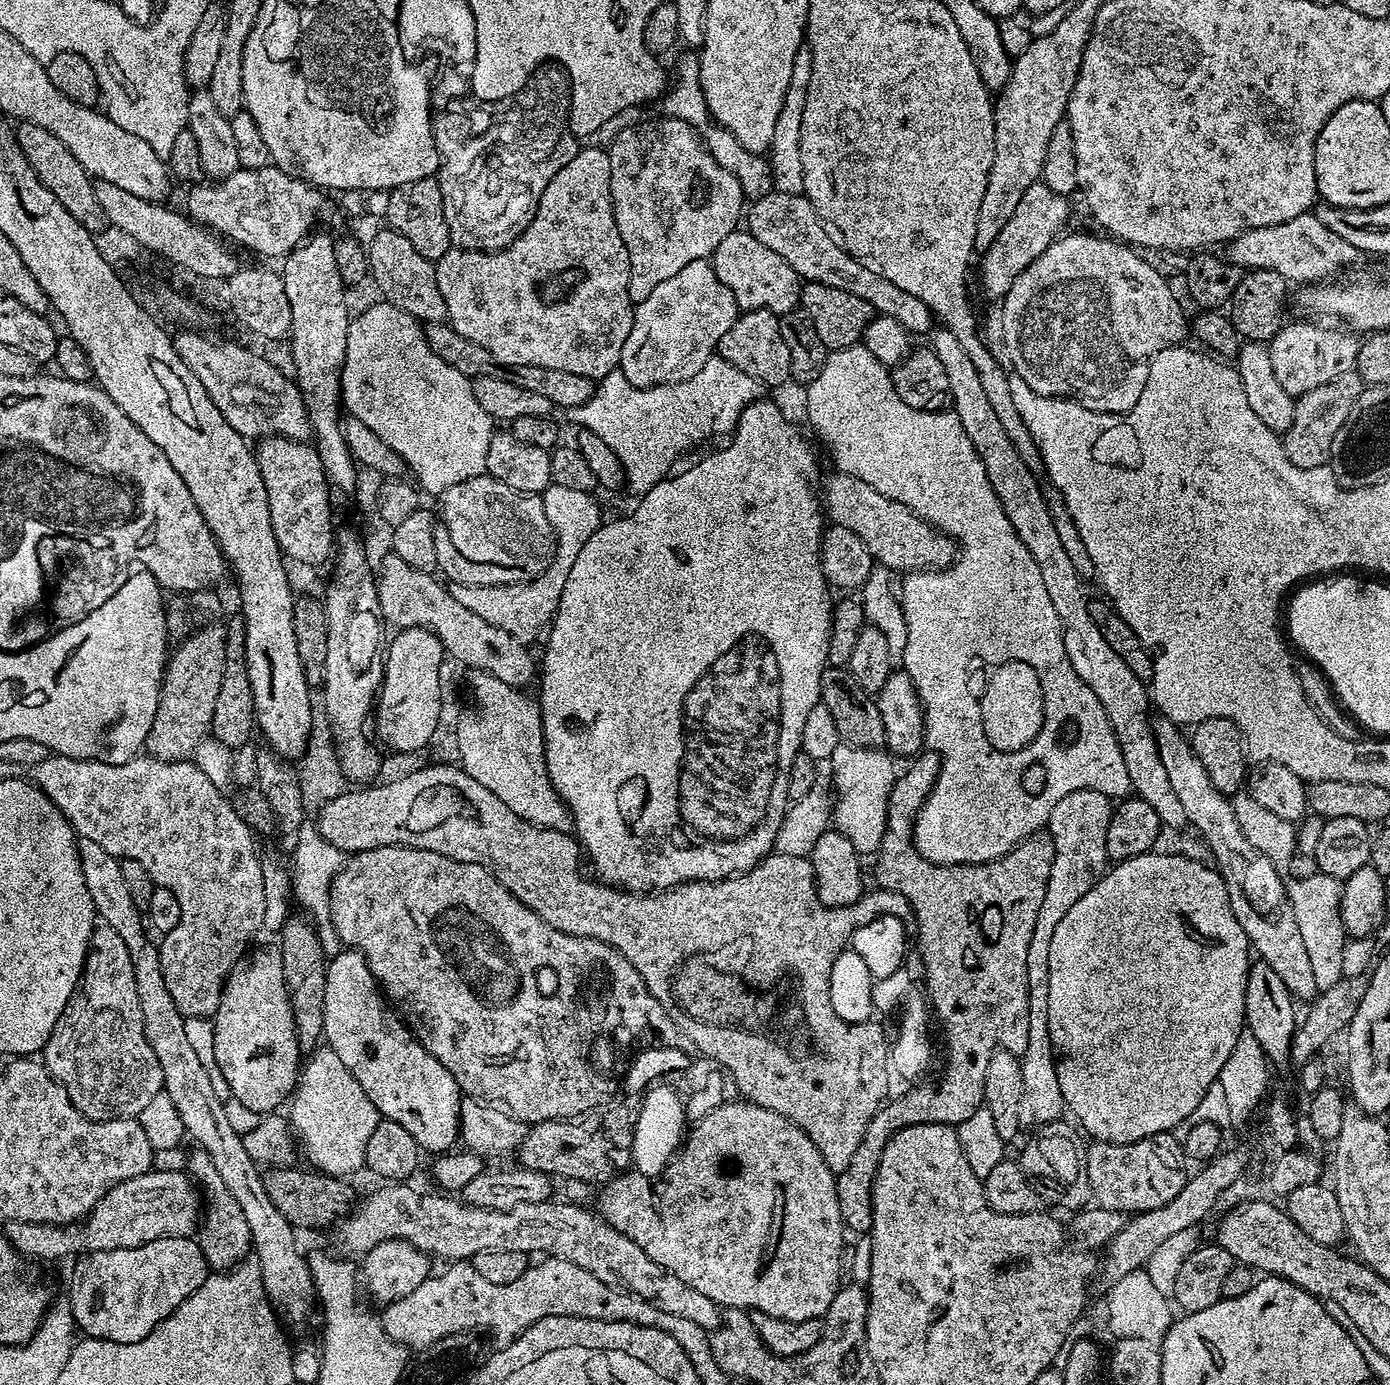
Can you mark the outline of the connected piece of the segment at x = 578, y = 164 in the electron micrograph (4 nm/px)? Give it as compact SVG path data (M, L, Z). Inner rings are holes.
M581 147L554 174L550 186L542 194L538 202L538 210L526 226L526 230L514 241L509 248L503 248L497 252L475 252L465 248L451 247L441 260L435 261L436 277L438 278L438 290L442 290L442 302L446 302L448 311L447 323L451 324L462 338L470 338L470 342L478 342L490 350L493 360L506 366L546 366L550 370L567 370L570 374L582 374L594 382L599 381L606 374L617 371L622 346L626 346L626 338L632 329L632 314L634 305L628 287L630 286L630 258L626 254L626 246L622 242L622 234L618 234L618 226L612 209L612 195L610 194L610 158L607 151L601 148Z

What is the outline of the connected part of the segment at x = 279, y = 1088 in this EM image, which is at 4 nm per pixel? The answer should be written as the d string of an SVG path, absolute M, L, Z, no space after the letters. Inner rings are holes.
M276 946L255 948L233 966L227 982L224 983L214 1017L214 1066L226 1080L232 1098L238 1099L254 1112L272 1114L284 1099L287 1101L293 1095L302 1071L302 1053L296 1037L280 949Z

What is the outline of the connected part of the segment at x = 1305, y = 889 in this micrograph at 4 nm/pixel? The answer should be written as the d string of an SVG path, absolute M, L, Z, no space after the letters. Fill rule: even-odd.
M1311 874L1304 876L1287 885L1288 896L1294 906L1294 918L1298 918L1298 930L1302 933L1302 942L1310 957L1310 967L1314 970L1314 982L1317 989L1328 988L1340 979L1342 974L1342 946L1346 939L1342 914L1340 913L1340 899L1344 889L1341 881Z

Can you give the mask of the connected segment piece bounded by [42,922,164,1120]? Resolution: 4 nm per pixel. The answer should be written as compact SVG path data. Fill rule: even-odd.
M103 922L97 923L88 943L88 957L84 960L84 975L80 977L80 983L76 985L76 992L70 998L67 1006L62 1010L62 1014L50 1034L50 1038L45 1042L42 1049L42 1063L44 1067L56 1079L56 1083L61 1084L66 1092L70 1094L70 1100L74 1102L74 1106L78 1106L78 1110L82 1110L82 1114L86 1114L86 1118L90 1118L91 1120L127 1120L139 1117L141 1110L154 1099L154 1094L164 1091L162 1066L158 1064L158 1054L154 1054L154 1050L150 1048L148 1040L136 1038L137 1006L138 986L134 982L134 966L130 958L130 950L126 950L126 942L122 942L122 934L118 934L118 930L114 930L109 924Z

